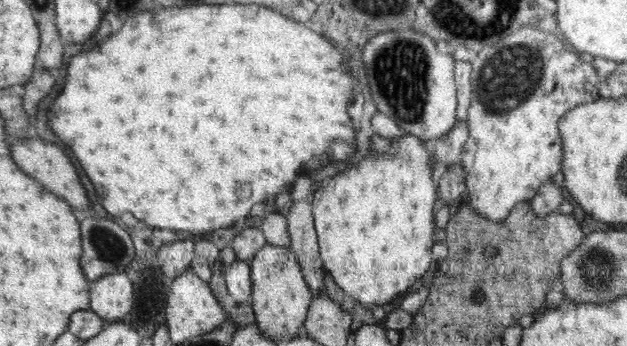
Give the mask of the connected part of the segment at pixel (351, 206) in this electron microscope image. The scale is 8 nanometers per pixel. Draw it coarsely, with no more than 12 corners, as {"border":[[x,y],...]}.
{"border":[[375,133],[314,197],[323,269],[366,309],[433,261],[431,143]]}

